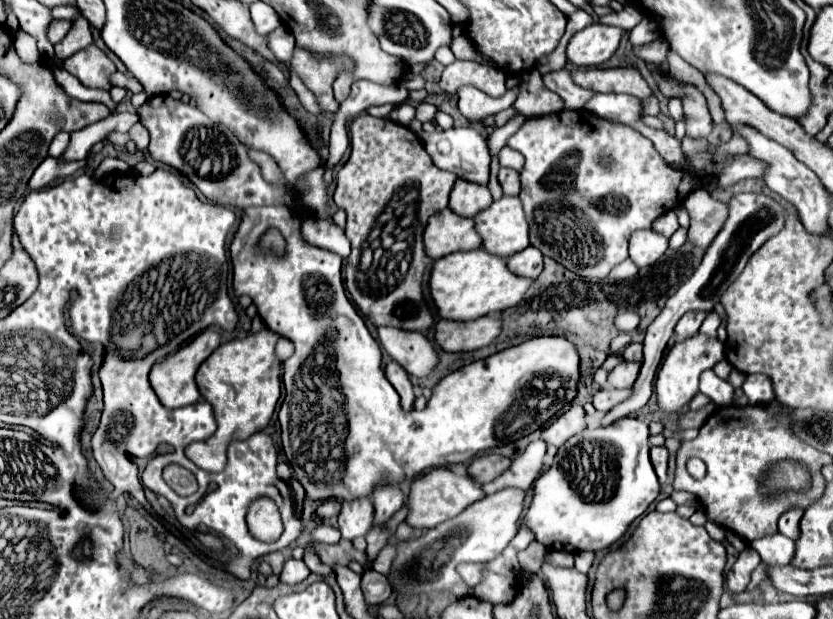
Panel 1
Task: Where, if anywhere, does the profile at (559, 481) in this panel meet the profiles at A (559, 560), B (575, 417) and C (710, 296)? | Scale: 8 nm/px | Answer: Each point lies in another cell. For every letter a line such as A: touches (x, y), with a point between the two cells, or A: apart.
A: touches (561, 549)
B: touches (572, 436)
C: touches (616, 420)

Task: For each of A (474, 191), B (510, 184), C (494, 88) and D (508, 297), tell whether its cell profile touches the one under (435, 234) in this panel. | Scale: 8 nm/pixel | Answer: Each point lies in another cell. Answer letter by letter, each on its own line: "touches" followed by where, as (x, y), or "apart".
A: touches (459, 215)
B: apart
C: apart
D: touches (458, 251)

